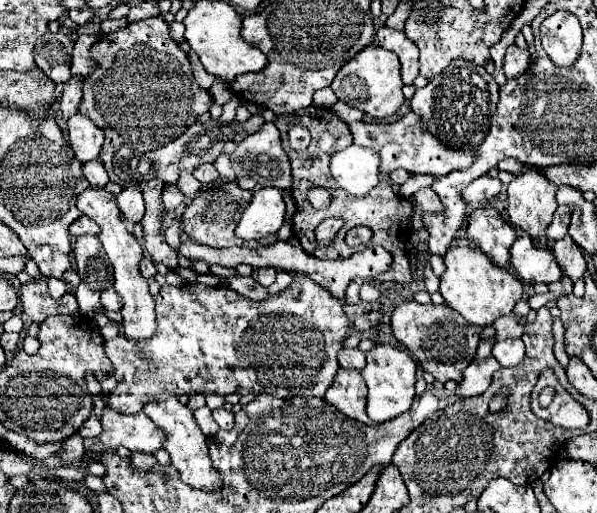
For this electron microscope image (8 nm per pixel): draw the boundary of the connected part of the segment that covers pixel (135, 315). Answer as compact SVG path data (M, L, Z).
M87 187L79 197L77 197L77 207L83 215L87 215L89 219L93 219L99 225L99 241L113 265L113 275L115 275L115 291L123 297L123 331L125 337L135 341L135 343L143 343L147 339L151 339L151 335L157 331L157 319L155 319L155 301L153 295L147 289L147 279L141 275L139 271L139 261L143 259L143 249L139 245L139 241L127 231L125 221L121 217L121 211L115 203L115 195L105 191L105 189L93 189Z

